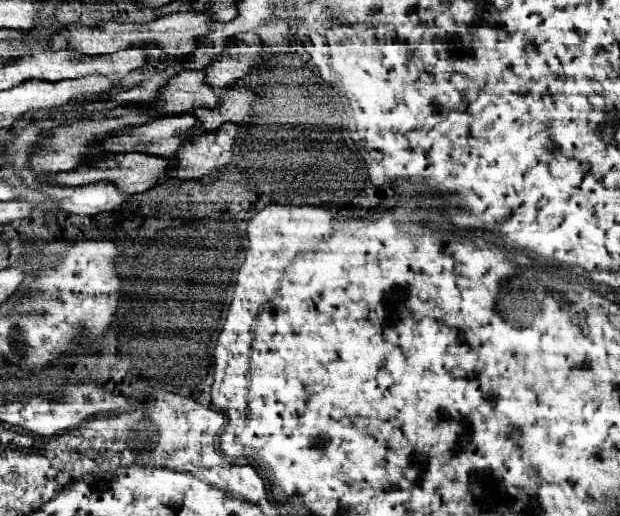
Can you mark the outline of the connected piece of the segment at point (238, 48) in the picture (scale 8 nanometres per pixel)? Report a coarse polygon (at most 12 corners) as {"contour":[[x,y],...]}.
{"contour":[[261,42],[229,44],[205,68],[205,82],[227,88],[245,78]]}

